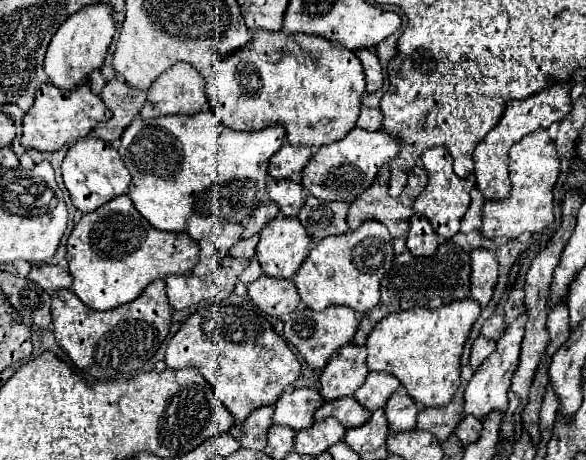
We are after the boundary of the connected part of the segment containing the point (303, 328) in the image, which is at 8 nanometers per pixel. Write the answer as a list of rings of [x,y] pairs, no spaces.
[[[300,304],[292,314],[288,314],[284,318],[286,342],[290,346],[294,346],[300,352],[300,356],[308,362],[308,366],[314,370],[324,368],[328,358],[334,354],[334,350],[338,350],[340,346],[344,346],[352,340],[356,328],[358,328],[356,312],[352,308],[346,308],[346,306],[330,306],[322,312],[316,312],[316,310],[310,310],[310,308]]]

